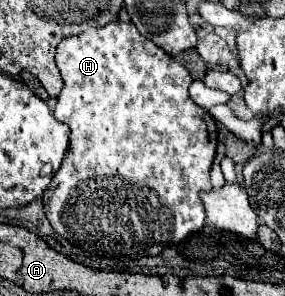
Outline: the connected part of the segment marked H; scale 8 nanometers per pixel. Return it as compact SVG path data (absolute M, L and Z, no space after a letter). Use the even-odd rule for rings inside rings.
M115 21L73 39L63 39L55 59L65 85L57 97L53 117L71 127L71 139L59 171L43 193L45 215L51 227L73 245L101 257L117 257L117 271L143 271L135 269L135 265L141 265L139 259L171 249L173 243L201 231L205 223L199 191L211 189L209 171L217 147L215 121L189 99L187 89L193 79L187 69L145 39L133 23Z

